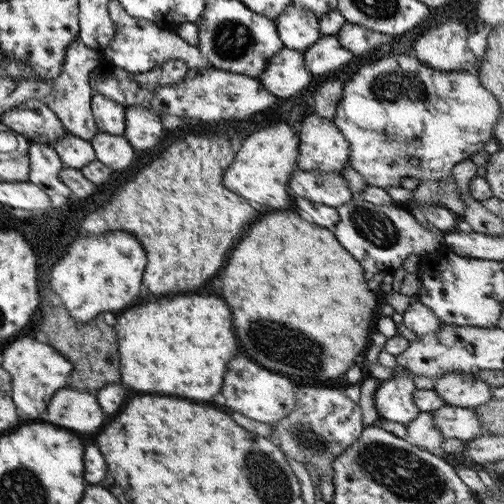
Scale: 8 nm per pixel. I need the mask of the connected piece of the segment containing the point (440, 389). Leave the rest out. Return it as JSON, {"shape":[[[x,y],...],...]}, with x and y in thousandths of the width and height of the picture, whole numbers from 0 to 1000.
{"shape":[[[885,738],[859,752],[859,758],[859,774],[891,806],[935,812],[978,790],[970,764],[954,756],[944,742]]]}

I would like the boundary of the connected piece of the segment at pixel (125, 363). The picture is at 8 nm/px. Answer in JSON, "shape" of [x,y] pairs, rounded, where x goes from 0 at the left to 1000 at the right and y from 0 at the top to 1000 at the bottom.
{"shape":[[[407,583],[315,587],[280,607],[260,607],[230,621],[222,649],[232,663],[238,760],[276,778],[308,778],[383,794],[419,794],[427,782],[435,782],[442,726],[450,710],[462,706],[470,683],[458,651],[458,619],[435,591]]]}

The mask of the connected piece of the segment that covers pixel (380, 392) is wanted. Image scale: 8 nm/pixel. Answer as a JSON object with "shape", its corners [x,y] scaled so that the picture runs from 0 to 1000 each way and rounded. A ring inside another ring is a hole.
{"shape":[[[782,746],[754,758],[740,780],[740,798],[756,833],[806,843],[831,819],[819,784],[825,776],[815,750]]]}

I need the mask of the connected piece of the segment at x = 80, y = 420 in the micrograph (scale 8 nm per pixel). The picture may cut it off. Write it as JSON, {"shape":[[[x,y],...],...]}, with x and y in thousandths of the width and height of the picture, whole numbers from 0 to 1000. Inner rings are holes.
{"shape":[[[133,766],[105,780],[87,821],[85,833],[93,833],[97,841],[169,861],[200,849],[208,833],[188,782],[137,772]]]}

